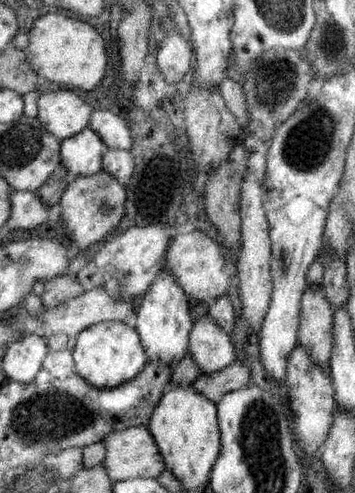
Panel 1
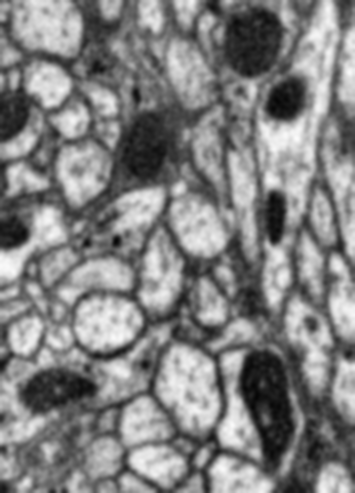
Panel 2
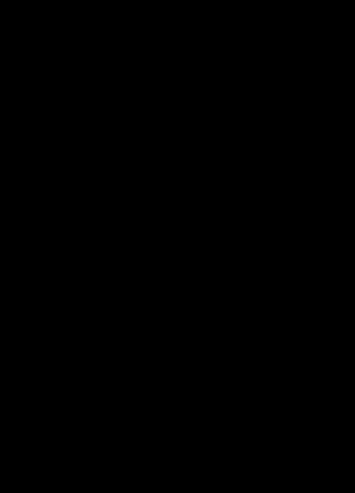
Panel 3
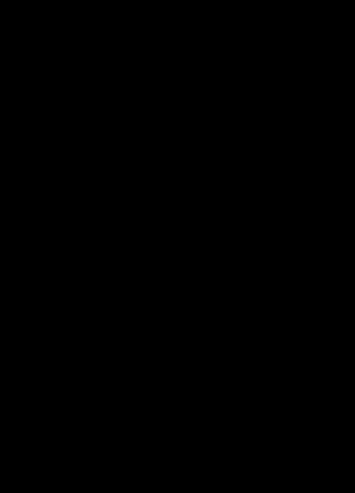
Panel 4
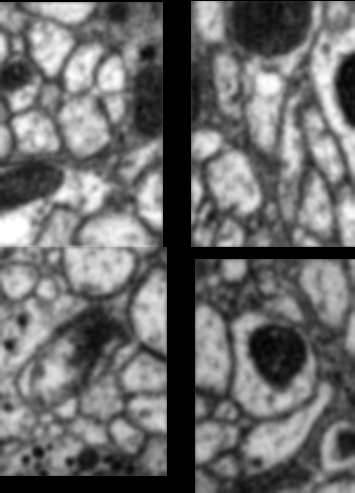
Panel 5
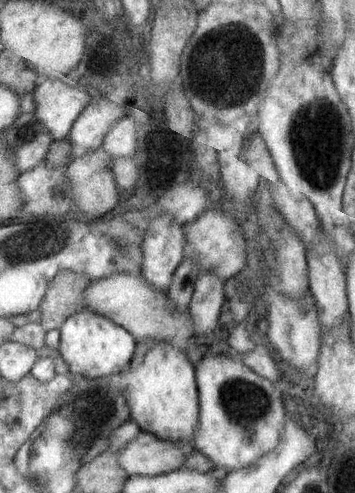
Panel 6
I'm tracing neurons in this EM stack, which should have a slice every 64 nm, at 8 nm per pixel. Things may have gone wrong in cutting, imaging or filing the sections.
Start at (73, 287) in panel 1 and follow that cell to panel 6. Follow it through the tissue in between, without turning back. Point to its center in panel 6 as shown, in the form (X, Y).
(66, 296)

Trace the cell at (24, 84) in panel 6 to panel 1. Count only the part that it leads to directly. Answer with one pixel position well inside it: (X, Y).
(9, 71)

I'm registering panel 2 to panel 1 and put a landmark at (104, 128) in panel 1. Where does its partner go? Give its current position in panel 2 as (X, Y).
(86, 98)

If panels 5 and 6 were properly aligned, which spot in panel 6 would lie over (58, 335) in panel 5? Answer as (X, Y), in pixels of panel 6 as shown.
(55, 416)

